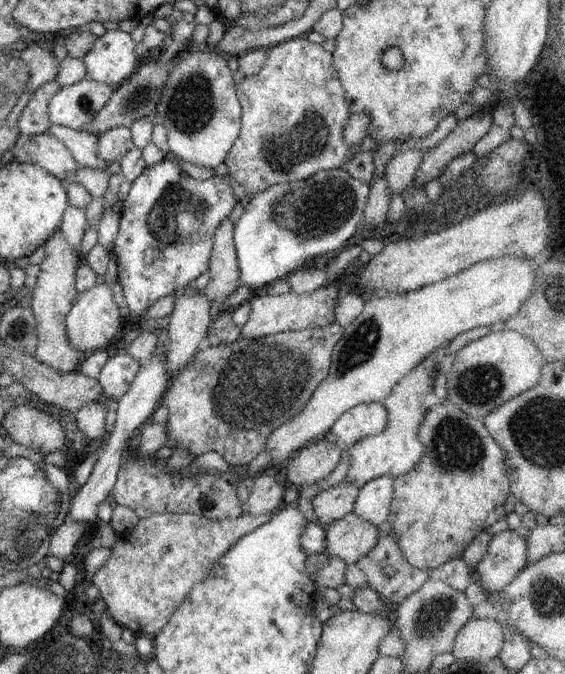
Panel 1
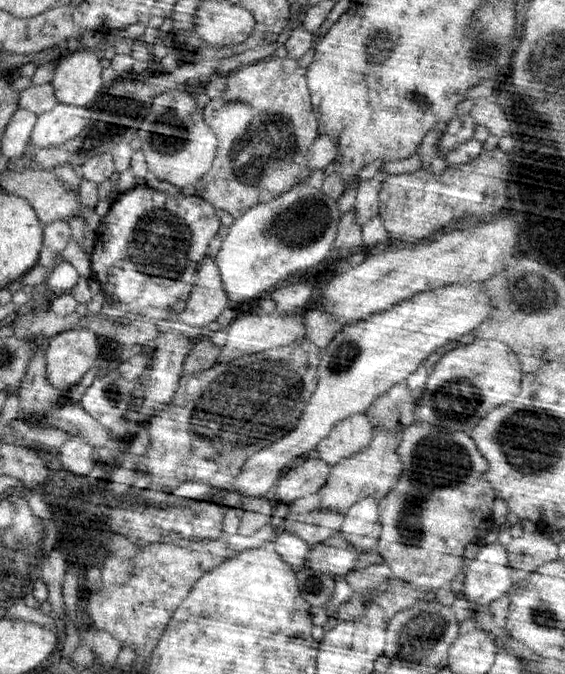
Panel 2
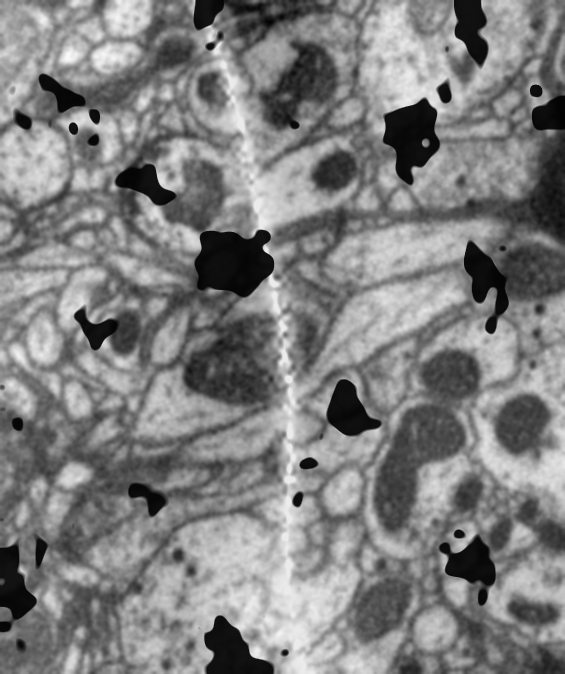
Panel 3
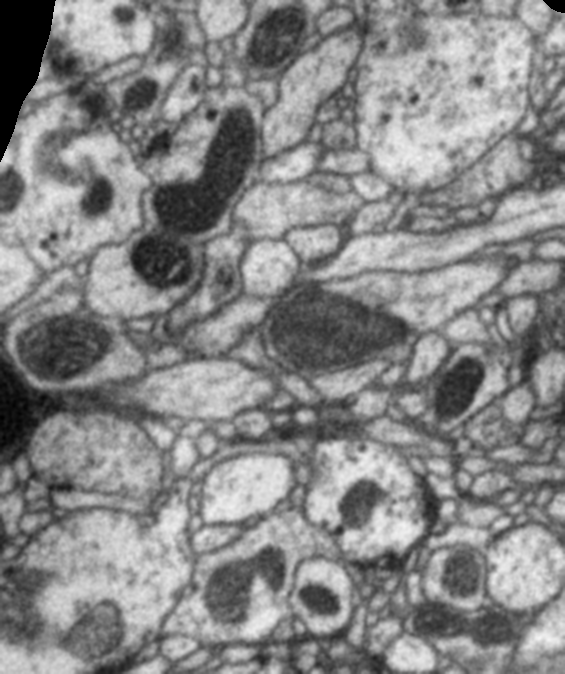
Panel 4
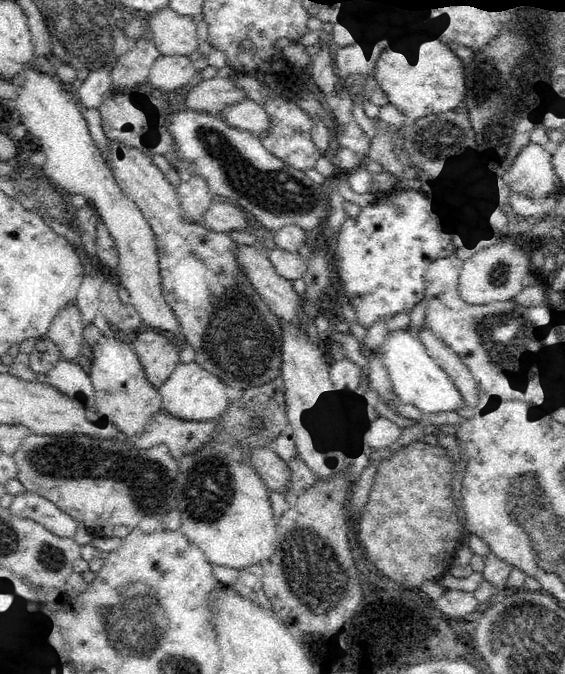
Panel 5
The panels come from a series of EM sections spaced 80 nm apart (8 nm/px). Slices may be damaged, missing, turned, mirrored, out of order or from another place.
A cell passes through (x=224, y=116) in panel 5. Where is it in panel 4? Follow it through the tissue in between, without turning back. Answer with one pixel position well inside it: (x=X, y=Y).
(x=516, y=404)

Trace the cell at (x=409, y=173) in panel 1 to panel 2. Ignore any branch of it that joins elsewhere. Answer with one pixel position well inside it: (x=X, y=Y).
(x=366, y=208)

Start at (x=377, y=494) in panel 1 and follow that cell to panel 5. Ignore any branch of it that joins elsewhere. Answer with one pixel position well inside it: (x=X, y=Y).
(x=67, y=377)

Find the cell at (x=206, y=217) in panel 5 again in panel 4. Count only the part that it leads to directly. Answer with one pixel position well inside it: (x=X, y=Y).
(x=428, y=353)

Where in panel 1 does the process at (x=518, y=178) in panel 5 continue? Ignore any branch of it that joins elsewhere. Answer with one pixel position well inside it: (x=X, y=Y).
(x=75, y=106)

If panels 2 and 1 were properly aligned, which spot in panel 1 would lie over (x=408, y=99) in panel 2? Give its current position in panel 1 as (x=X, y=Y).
(x=435, y=87)

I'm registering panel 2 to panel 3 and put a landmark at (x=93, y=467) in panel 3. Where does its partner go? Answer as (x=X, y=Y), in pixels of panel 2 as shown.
(x=102, y=531)

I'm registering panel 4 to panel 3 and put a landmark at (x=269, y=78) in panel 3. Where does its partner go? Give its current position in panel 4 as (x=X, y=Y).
(x=270, y=590)

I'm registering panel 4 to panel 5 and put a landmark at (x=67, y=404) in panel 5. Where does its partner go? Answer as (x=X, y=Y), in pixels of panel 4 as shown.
(x=290, y=146)

